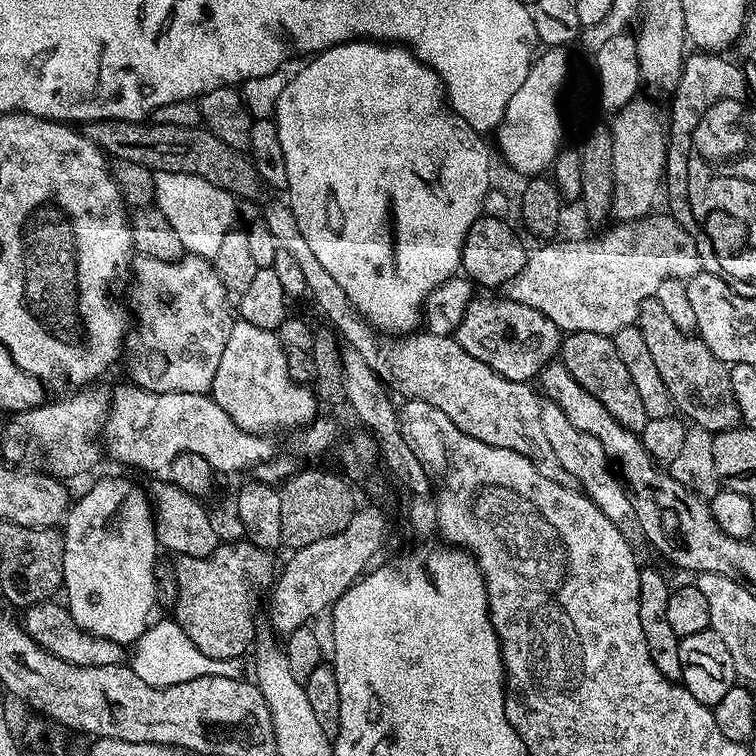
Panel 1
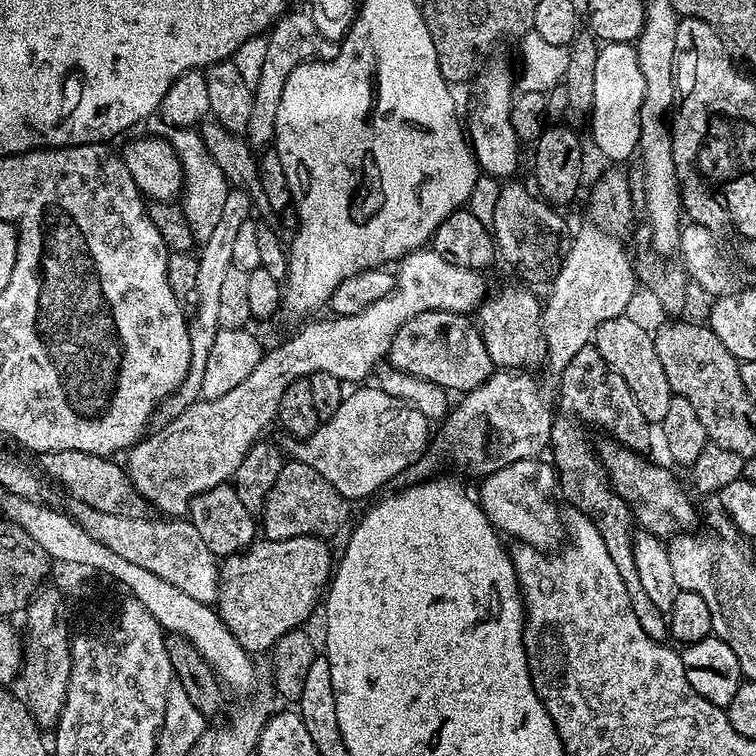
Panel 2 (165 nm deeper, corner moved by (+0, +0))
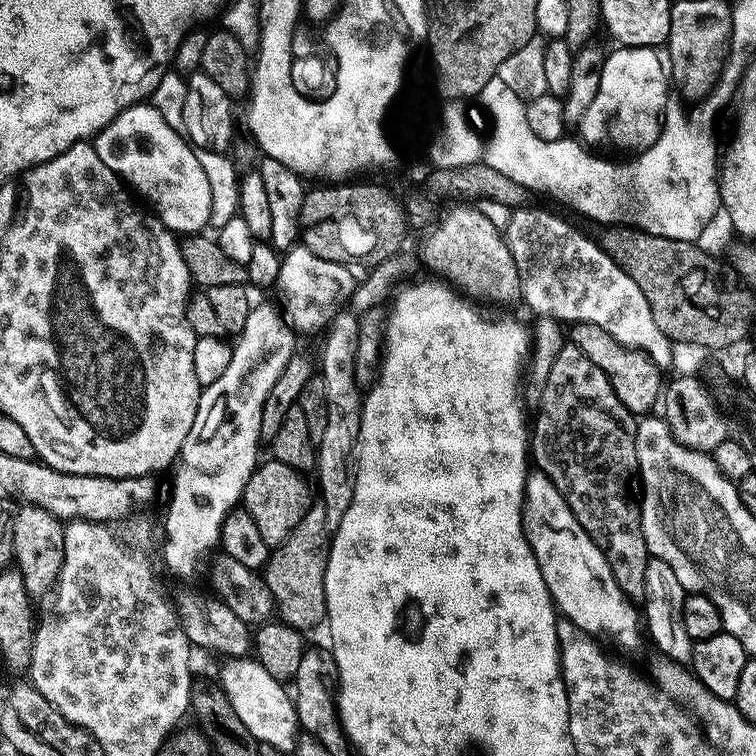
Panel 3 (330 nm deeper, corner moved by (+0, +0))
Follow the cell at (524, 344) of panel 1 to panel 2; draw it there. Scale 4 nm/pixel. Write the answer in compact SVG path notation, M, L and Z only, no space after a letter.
M419 312L397 328L391 337L391 367L421 376L456 394L471 391L486 382L494 371L480 329L467 315L459 312Z

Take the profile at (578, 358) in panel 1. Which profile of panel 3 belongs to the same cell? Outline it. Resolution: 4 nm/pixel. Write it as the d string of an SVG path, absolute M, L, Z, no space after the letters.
M571 342L565 343L552 360L540 392L540 413L534 416L530 428L530 456L535 467L558 486L566 498L566 506L574 510L574 518L582 522L582 530L604 551L606 562L614 574L614 582L633 602L643 601L646 586L646 566L649 562L646 538L642 534L642 522L637 501L628 493L628 483L637 475L636 421L614 394L606 374L578 350Z

